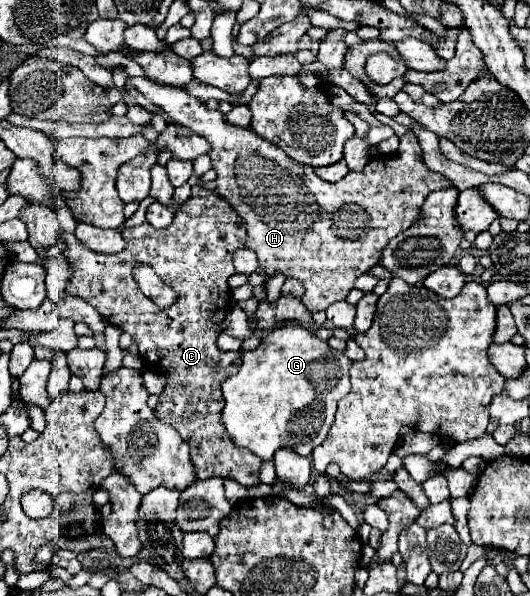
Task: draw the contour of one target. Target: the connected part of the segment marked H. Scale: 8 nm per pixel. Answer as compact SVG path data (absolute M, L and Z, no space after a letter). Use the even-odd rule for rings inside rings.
M135 77L131 79L131 83L157 107L161 107L169 117L173 117L183 127L191 129L195 135L205 137L213 145L209 157L213 159L213 167L217 171L217 193L247 223L245 247L257 253L259 265L267 267L269 277L273 275L273 271L283 271L287 277L299 279L305 285L303 305L311 313L325 311L335 301L345 301L349 291L355 287L355 279L373 269L375 265L379 265L381 251L387 247L387 243L421 219L421 207L425 197L431 191L439 191L451 185L451 181L423 167L423 151L417 135L411 131L403 137L403 155L397 153L391 155L391 159L387 155L377 155L365 165L363 171L351 171L339 183L327 183L315 175L313 167L295 163L291 157L285 155L285 151L279 151L279 147L267 143L255 131L223 123L221 111L209 111L201 101L189 97L187 91L179 87L161 87L147 77ZM309 231L317 231L317 235L313 235L317 239L307 239L305 235Z

